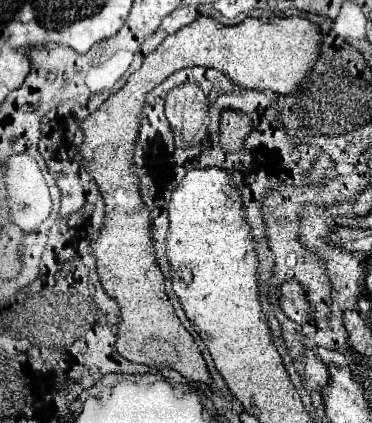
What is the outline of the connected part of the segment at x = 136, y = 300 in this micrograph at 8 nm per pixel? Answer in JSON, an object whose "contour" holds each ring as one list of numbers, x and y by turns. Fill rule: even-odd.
{"contour":[[202,16,168,36,152,54,144,58,140,70,130,74,128,82,116,94,112,94,96,112,78,122,84,134,82,164,96,180,106,202,104,228,100,230,98,240,92,244,92,254,96,258,104,292,114,298,120,308,118,340,114,348,122,358,152,368,172,368,186,380,210,384,210,374,198,346,176,318,174,308,164,294,164,276,160,274,152,254,150,214,138,194,132,148,138,134,138,116,142,112,144,96,172,72,186,66,220,68,220,72,254,72,252,56,258,56,258,72,260,68,262,72,280,72,284,94,290,94,314,66,312,62,318,60,318,46,320,30,306,18,246,18,236,26,222,26,216,20]]}

